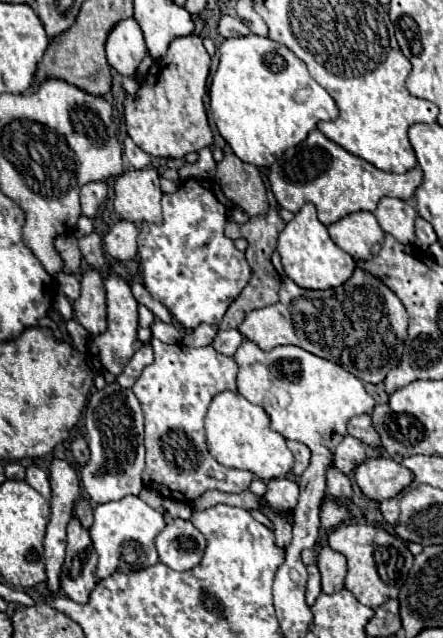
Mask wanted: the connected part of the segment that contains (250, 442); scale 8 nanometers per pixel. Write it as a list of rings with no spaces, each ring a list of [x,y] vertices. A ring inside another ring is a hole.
[[[223,391],[213,399],[205,417],[205,433],[209,453],[225,467],[247,469],[263,481],[285,477],[293,467],[293,453],[287,447],[287,439],[271,429],[267,411],[237,391]]]

